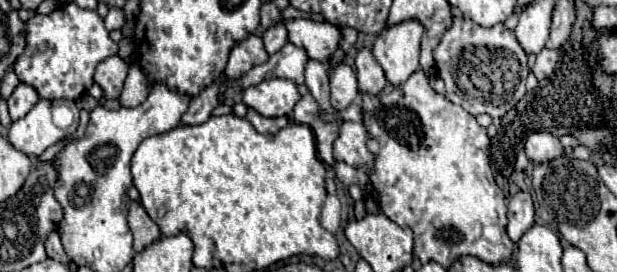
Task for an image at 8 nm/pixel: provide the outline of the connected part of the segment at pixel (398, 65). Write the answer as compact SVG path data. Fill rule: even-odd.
M405 20L377 34L371 48L373 58L383 66L391 84L403 84L419 68L419 48L423 26L417 20Z

